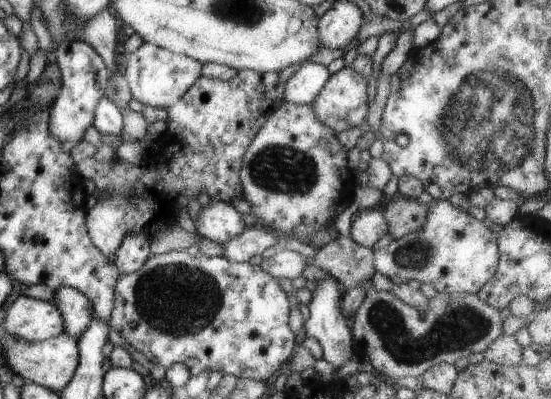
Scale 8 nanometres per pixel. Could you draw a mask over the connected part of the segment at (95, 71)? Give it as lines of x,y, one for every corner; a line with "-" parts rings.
63,41
55,51
55,57
62,72
62,84
51,109
49,131
59,141
79,141
93,124
97,103
104,96
111,71
105,66
103,57
85,41

